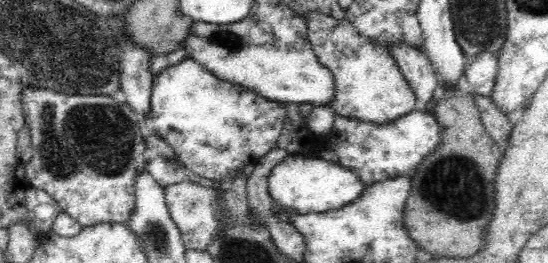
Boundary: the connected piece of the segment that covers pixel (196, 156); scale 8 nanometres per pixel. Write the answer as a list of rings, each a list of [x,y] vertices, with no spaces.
[[[185,57],[178,64],[164,68],[153,76],[152,96],[149,110],[141,118],[143,129],[148,134],[157,135],[169,143],[178,160],[191,172],[209,180],[228,180],[245,168],[254,164],[277,144],[285,126],[285,103],[261,97],[251,90],[243,89],[234,81],[221,80],[194,57]]]

